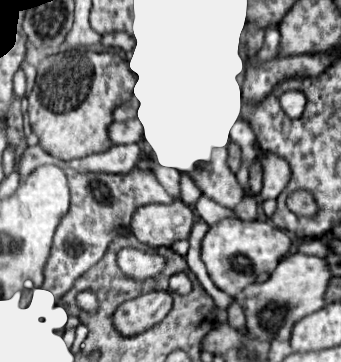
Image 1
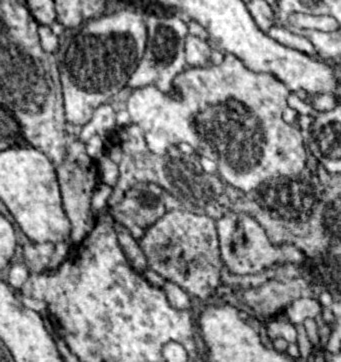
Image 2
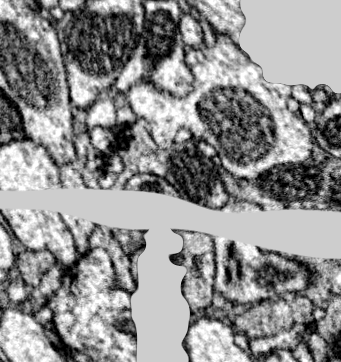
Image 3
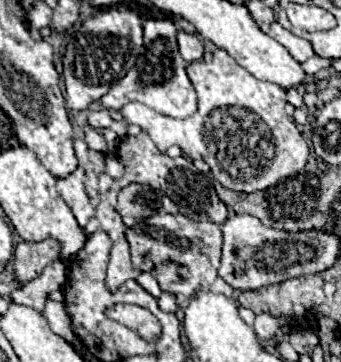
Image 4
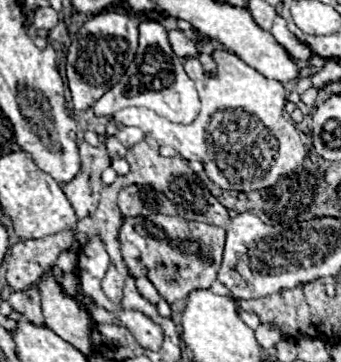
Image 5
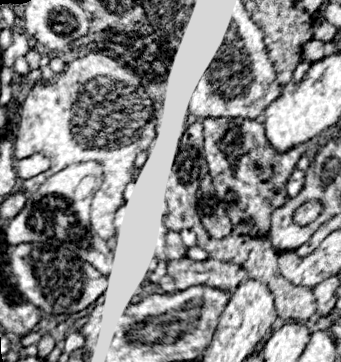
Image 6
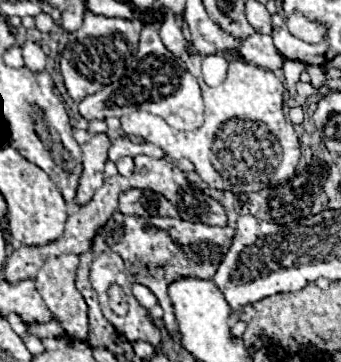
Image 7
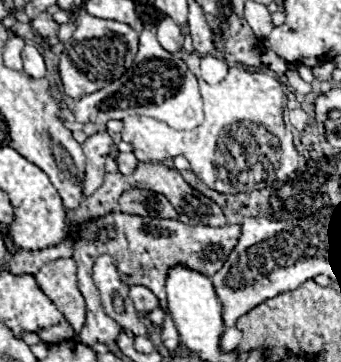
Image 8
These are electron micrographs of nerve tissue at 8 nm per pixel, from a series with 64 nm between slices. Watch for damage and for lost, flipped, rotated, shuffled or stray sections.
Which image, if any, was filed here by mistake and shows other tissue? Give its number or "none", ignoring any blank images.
1

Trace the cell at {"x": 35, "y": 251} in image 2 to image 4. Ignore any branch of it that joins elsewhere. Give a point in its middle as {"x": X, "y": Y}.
{"x": 32, "y": 258}

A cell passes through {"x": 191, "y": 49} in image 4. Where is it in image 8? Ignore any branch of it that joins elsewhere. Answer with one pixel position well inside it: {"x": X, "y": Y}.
{"x": 170, "y": 36}

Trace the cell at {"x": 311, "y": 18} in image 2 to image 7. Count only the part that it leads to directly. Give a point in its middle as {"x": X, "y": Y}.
{"x": 299, "y": 26}

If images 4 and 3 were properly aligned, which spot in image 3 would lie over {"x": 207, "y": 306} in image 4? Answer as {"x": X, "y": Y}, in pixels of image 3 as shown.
{"x": 202, "y": 327}

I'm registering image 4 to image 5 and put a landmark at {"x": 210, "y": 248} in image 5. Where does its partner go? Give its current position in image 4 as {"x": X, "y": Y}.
{"x": 210, "y": 247}

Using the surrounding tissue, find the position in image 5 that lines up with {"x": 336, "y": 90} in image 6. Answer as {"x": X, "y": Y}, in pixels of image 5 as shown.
{"x": 220, "y": 357}

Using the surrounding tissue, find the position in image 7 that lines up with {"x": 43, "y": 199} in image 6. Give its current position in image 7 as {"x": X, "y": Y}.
{"x": 176, "y": 72}

